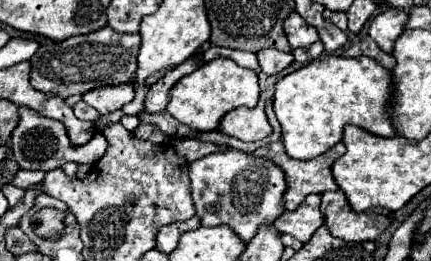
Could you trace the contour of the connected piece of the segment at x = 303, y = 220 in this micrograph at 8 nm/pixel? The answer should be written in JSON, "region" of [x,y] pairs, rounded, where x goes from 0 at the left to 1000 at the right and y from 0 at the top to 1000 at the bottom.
{"region":[[[717,743],[712,766],[703,766],[703,782],[684,812],[661,805],[633,851],[633,866],[652,897],[675,897],[708,935],[726,904],[726,889],[749,858],[749,812],[740,805],[740,782],[745,782],[745,743]]]}

